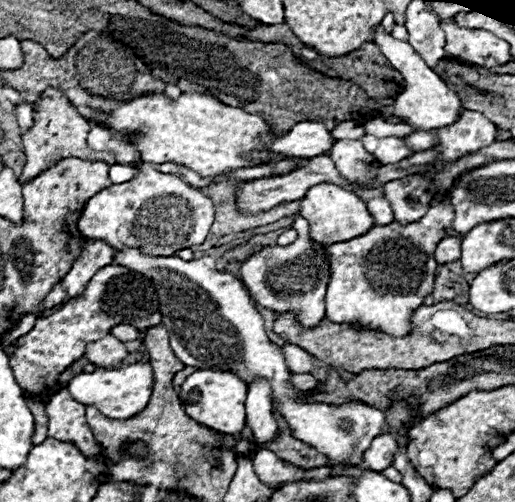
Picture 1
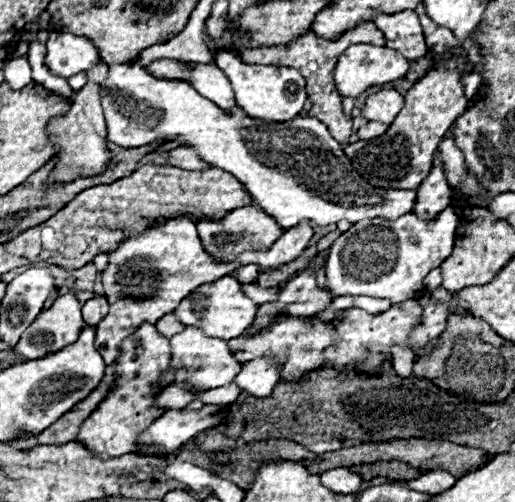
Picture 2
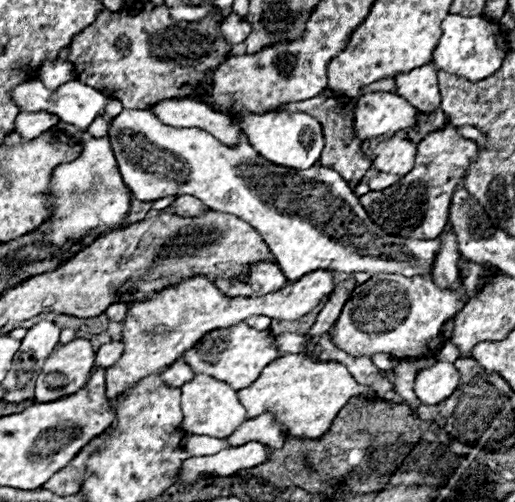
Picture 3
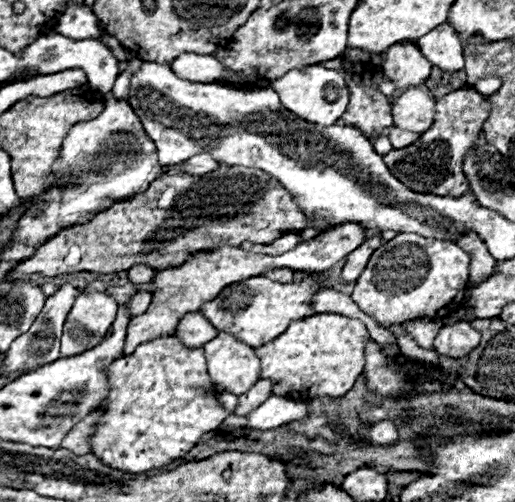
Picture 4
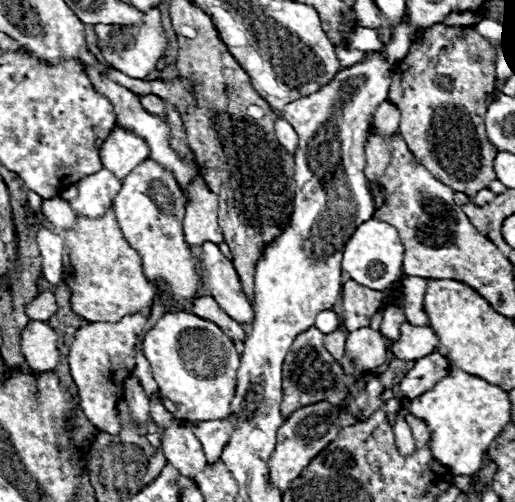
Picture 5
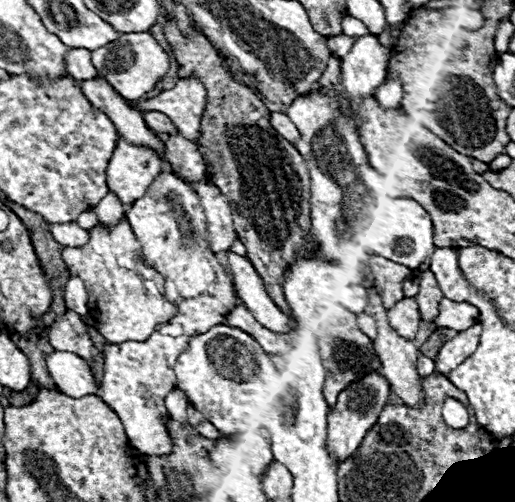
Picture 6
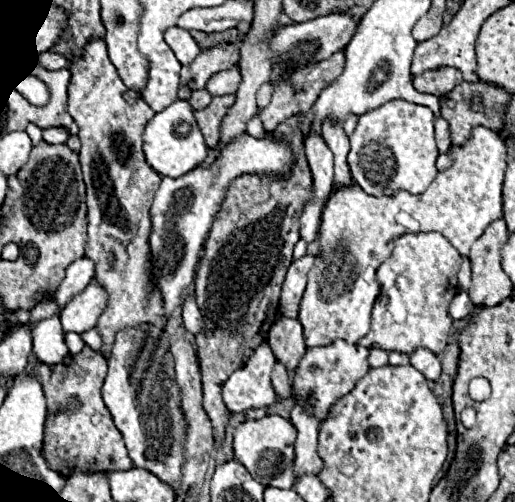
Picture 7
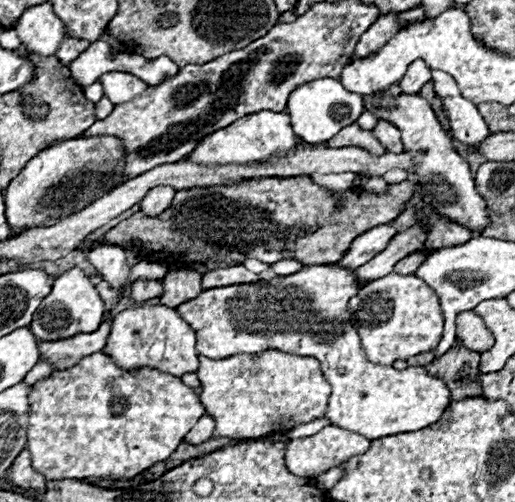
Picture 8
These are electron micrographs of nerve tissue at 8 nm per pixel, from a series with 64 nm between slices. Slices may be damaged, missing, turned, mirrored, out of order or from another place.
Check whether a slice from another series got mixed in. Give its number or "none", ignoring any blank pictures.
none

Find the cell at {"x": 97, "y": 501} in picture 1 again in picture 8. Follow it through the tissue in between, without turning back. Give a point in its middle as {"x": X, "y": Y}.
{"x": 161, "y": 128}

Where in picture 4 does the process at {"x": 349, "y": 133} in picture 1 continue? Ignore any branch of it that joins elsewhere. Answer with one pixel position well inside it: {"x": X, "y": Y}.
{"x": 229, "y": 401}

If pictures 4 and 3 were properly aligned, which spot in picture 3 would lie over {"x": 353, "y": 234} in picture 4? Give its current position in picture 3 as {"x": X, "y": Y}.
{"x": 331, "y": 277}

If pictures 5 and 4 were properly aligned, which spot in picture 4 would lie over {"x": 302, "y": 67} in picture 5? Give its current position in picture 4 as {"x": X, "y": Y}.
{"x": 124, "y": 145}

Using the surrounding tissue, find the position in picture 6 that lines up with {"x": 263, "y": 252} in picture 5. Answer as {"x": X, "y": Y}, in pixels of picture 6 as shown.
{"x": 284, "y": 252}

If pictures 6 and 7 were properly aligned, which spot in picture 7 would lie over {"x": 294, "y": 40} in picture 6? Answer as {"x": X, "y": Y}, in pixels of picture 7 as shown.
{"x": 127, "y": 368}

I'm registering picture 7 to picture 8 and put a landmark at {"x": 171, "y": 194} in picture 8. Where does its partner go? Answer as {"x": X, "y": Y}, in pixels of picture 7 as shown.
{"x": 197, "y": 310}

